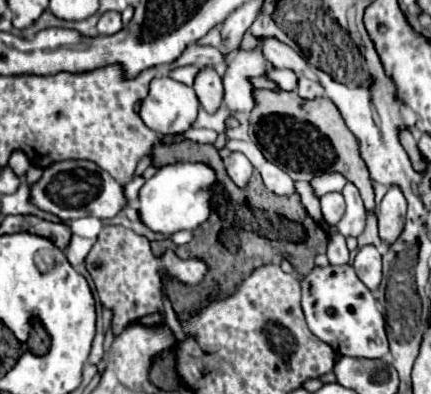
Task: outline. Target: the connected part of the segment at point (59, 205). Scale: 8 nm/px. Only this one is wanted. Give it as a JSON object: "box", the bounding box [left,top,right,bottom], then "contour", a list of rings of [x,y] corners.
{"box":[30,161,124,221],"contour":[[[58,161],[44,169],[44,175],[30,187],[30,203],[38,209],[60,217],[62,221],[72,221],[80,217],[114,217],[124,205],[122,185],[118,185],[104,169],[92,161]]]}

